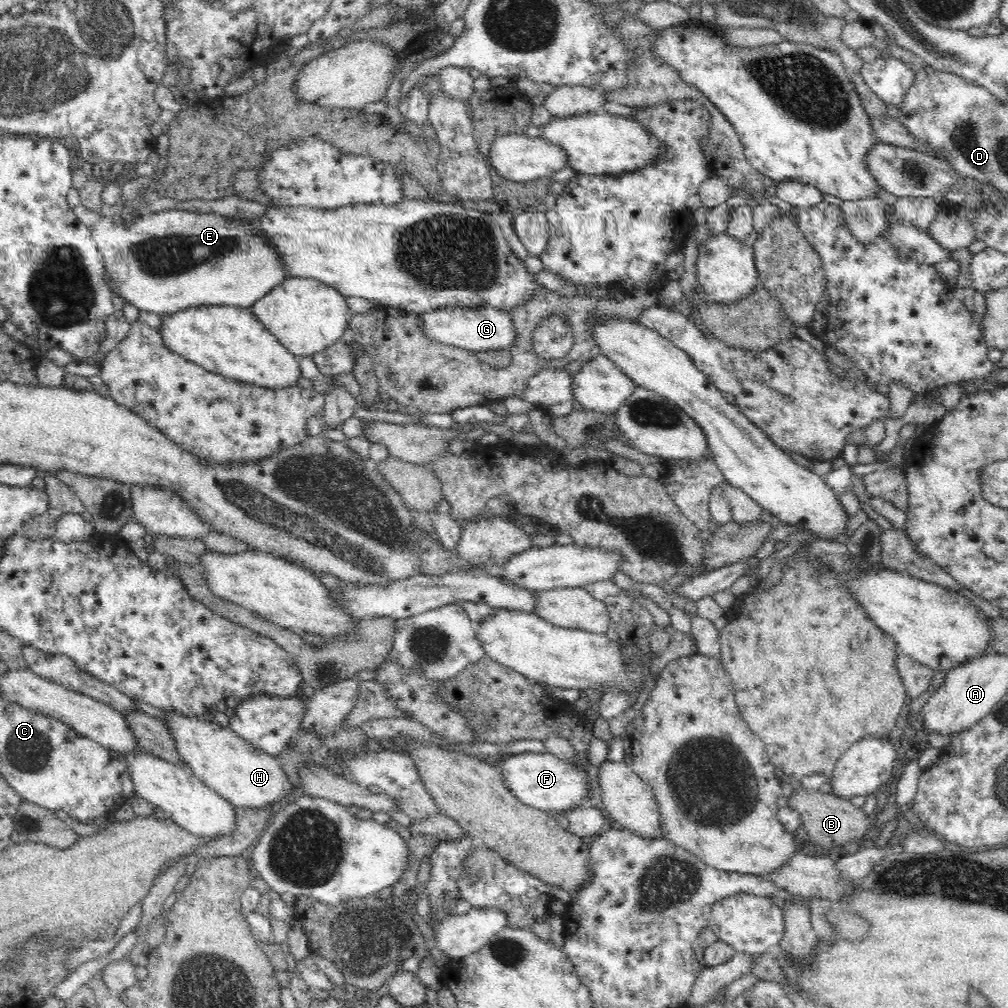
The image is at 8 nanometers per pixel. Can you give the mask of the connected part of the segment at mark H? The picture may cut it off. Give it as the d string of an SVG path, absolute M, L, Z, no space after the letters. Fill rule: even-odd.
M180 711L165 712L163 722L176 743L180 761L208 788L237 807L262 808L286 798L296 783L288 780L276 757L251 746L229 726L224 727L207 717L184 715Z

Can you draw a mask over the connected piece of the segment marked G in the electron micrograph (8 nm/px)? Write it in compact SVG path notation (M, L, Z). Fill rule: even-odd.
M445 306L437 308L421 314L421 325L419 327L434 342L476 352L500 349L510 350L514 338L516 338L514 322L507 311L490 307Z

